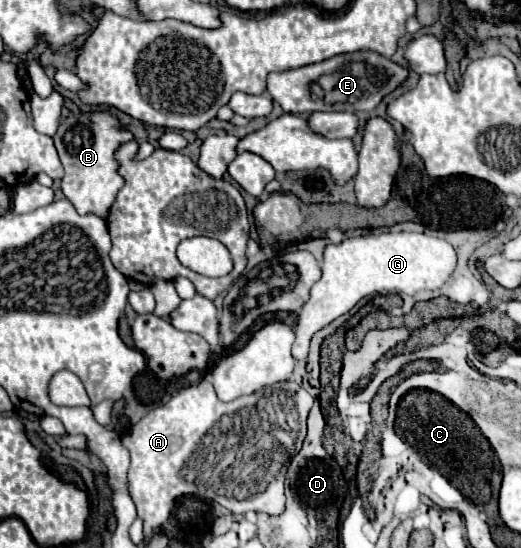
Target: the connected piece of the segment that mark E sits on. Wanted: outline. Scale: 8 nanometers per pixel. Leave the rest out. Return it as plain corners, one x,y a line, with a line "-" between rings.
360,50
352,54
340,54
316,64
308,64
294,70
284,70
278,74
270,74
268,78
268,94
284,108
284,112
302,114
302,112
358,112
358,110
374,110
384,96
404,84
408,78
408,70
390,58
384,58
372,50

